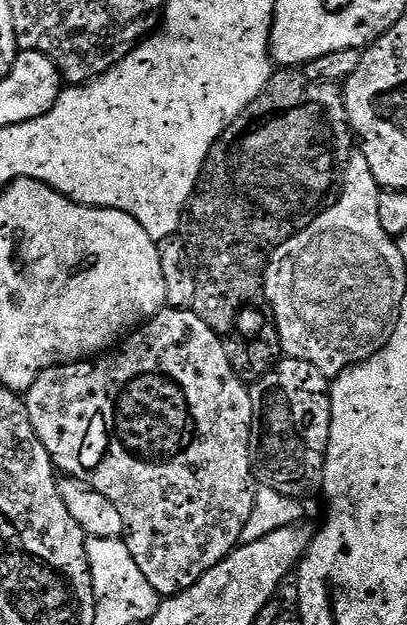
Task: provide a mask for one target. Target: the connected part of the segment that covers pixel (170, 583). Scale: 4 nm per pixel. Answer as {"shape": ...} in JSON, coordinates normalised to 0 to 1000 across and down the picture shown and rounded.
{"shape":[[[403,494],[391,502],[378,504],[361,512],[349,523],[322,531],[300,549],[290,550],[280,558],[241,570],[231,578],[206,578],[199,581],[167,581],[150,587],[123,587],[111,590],[91,603],[91,610],[81,610],[81,616],[61,629],[61,643],[66,659],[71,661],[71,674],[86,688],[86,701],[101,706],[101,712],[111,712],[111,718],[125,726],[125,739],[135,742],[147,755],[155,754],[157,762],[172,763],[177,768],[192,768],[206,778],[224,781],[238,790],[263,795],[268,802],[287,811],[287,819],[297,821],[297,829],[310,843],[307,867],[317,885],[327,891],[327,898],[337,898],[337,910],[346,910],[346,917],[356,917],[356,930],[366,930],[366,936],[376,936],[376,942],[393,955],[418,955],[435,952],[445,946],[462,946],[482,930],[494,925],[514,910],[523,910],[553,893],[565,882],[575,882],[590,874],[597,861],[597,848],[612,834],[612,821],[622,821],[622,808],[627,806],[627,789],[631,784],[631,762],[622,746],[622,685],[629,682],[627,662],[622,661],[622,642],[609,614],[587,606],[582,597],[575,595],[572,584],[565,581],[560,557],[548,557],[550,544],[523,526],[514,526],[514,520],[504,520],[504,514],[494,514],[494,507],[484,507],[484,501],[474,494]]]}

